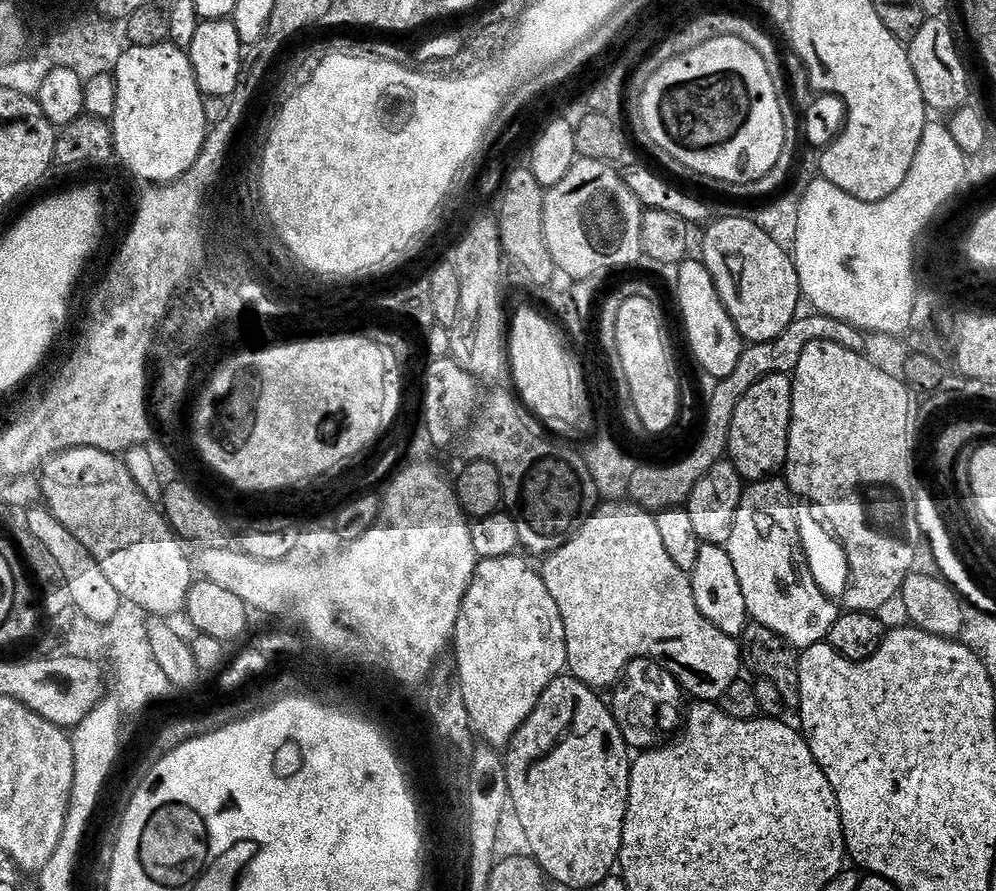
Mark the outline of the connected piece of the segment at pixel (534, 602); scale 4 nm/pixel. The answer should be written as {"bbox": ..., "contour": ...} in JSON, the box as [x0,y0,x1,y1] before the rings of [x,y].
{"bbox":[454,554,567,748],"contour":[[[520,554],[511,556],[494,558],[493,560],[481,559],[476,565],[476,573],[472,579],[472,585],[468,588],[466,598],[462,602],[462,610],[460,617],[456,623],[456,635],[454,637],[454,649],[456,648],[456,672],[462,686],[463,697],[466,700],[466,710],[469,711],[469,722],[472,725],[475,735],[484,739],[486,743],[493,744],[494,747],[500,748],[503,744],[508,744],[512,740],[512,735],[519,733],[525,721],[529,719],[537,711],[540,703],[540,696],[548,688],[557,683],[556,675],[561,671],[565,671],[567,658],[567,646],[564,643],[563,618],[560,616],[558,606],[554,602],[554,598],[550,594],[550,590],[546,590],[543,585],[543,579],[539,571],[534,567],[531,568],[526,561],[520,557]]]}

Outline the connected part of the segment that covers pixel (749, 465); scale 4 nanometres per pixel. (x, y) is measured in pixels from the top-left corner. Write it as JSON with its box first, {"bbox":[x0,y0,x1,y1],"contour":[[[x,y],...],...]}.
{"bbox":[727,372,792,481],"contour":[[[776,372],[758,381],[738,402],[729,430],[727,455],[734,468],[736,463],[735,471],[741,477],[749,476],[749,481],[759,481],[767,477],[764,476],[767,472],[774,471],[776,467],[779,469],[785,463],[788,429],[792,427],[792,381],[791,375]]]}

